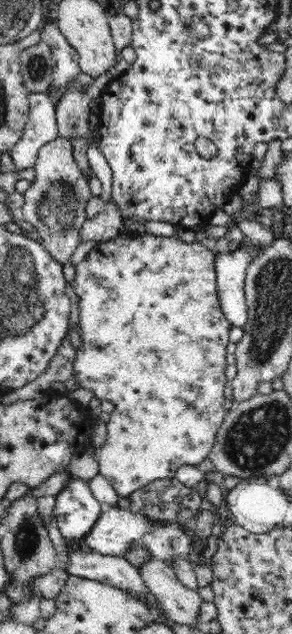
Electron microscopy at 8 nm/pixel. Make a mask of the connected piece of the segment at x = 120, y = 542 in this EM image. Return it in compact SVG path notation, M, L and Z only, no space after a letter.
M114 506L107 512L101 512L98 520L94 522L92 530L88 530L82 538L70 538L68 540L71 550L84 551L84 553L98 553L101 555L122 557L128 552L132 542L139 542L154 557L168 563L170 558L190 558L190 552L194 550L190 535L186 535L180 524L160 523L151 521L144 515L136 515L135 510L125 510Z

